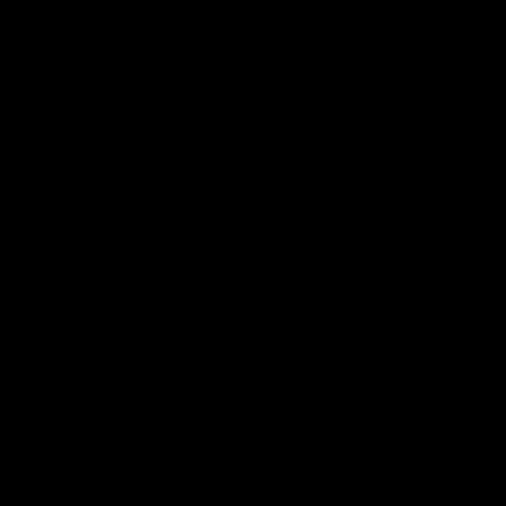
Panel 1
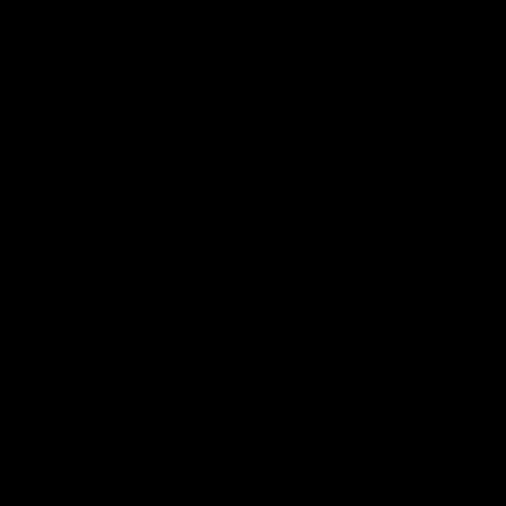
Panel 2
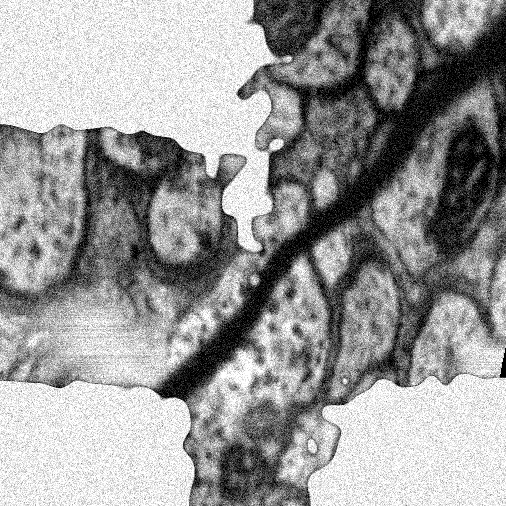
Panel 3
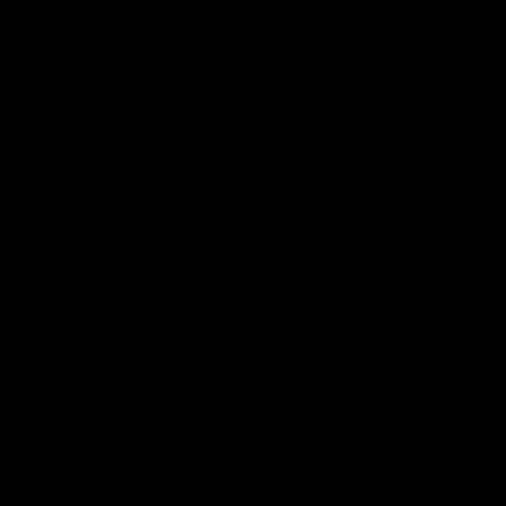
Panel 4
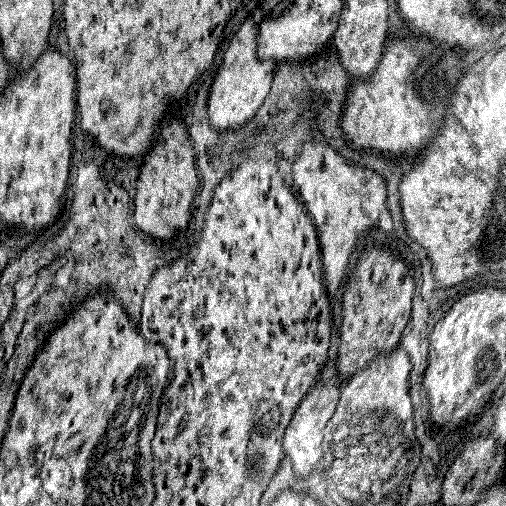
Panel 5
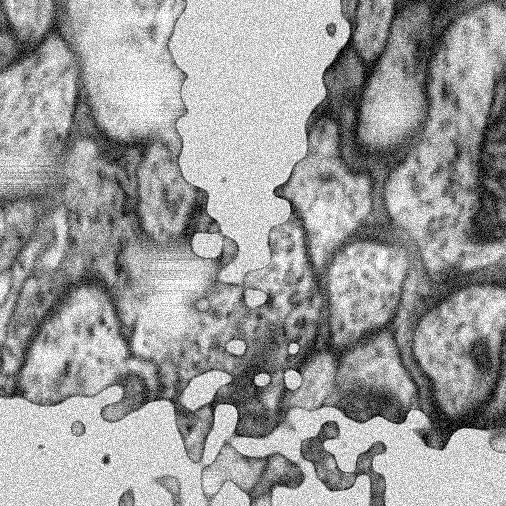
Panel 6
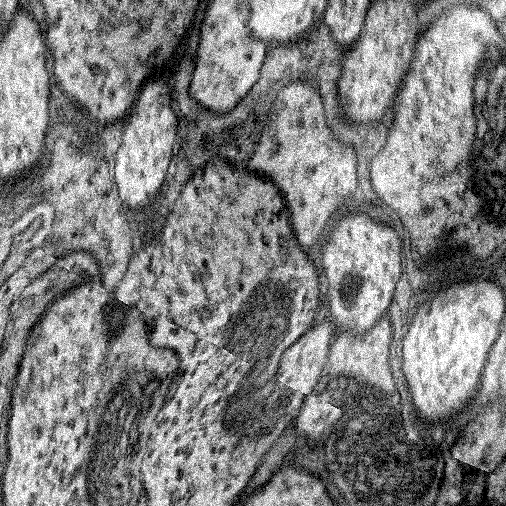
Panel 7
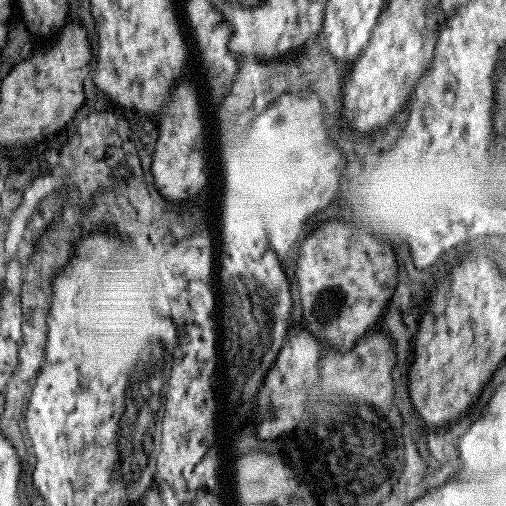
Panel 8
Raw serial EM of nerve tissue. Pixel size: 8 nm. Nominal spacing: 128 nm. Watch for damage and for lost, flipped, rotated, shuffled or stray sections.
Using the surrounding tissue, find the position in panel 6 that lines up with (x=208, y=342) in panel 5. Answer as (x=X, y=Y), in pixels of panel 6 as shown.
(x=198, y=362)

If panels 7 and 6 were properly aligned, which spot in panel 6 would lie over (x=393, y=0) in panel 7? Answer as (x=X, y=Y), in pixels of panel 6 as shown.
(x=412, y=1)

